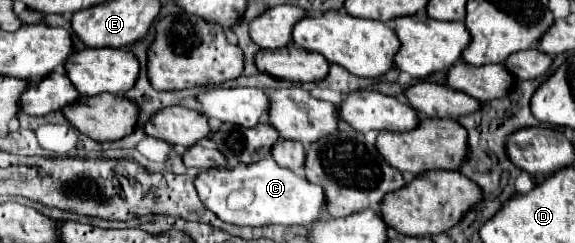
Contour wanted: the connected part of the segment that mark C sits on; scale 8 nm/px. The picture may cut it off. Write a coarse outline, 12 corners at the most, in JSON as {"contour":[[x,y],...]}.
{"contour":[[275,160],[195,176],[235,226],[311,226],[323,192]]}

